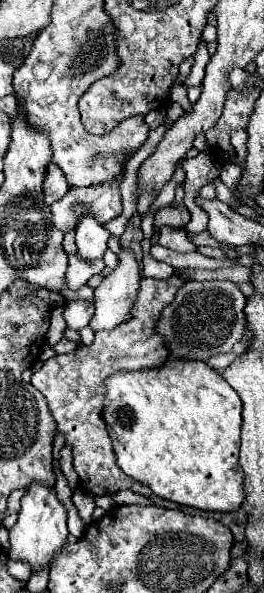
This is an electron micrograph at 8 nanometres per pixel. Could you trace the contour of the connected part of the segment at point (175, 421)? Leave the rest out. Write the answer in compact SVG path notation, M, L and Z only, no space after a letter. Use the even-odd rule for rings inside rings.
M165 361L165 365L161 365L161 369L141 369L141 371L113 373L111 377L107 377L107 381L103 381L103 387L105 387L103 419L107 423L107 429L109 429L109 435L111 435L111 441L113 441L117 465L125 475L129 475L135 481L141 481L141 485L151 487L151 491L155 495L159 495L163 499L169 499L173 503L179 503L179 505L197 507L197 509L203 509L203 511L235 511L235 509L241 507L241 503L245 499L245 493L241 489L241 485L243 485L243 469L239 465L241 401L239 401L239 395L235 393L235 389L215 369L211 369L203 361Z

